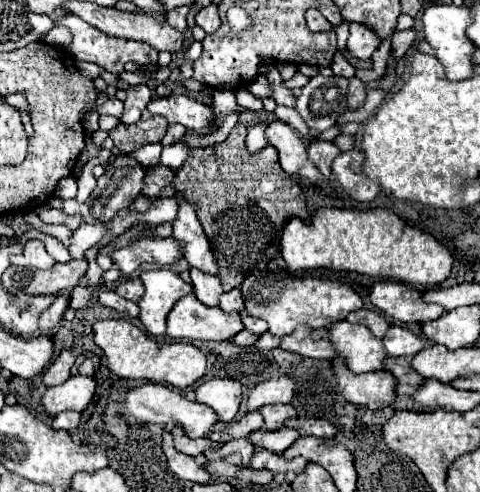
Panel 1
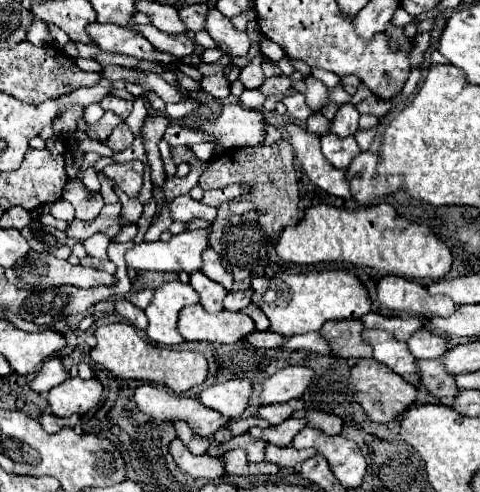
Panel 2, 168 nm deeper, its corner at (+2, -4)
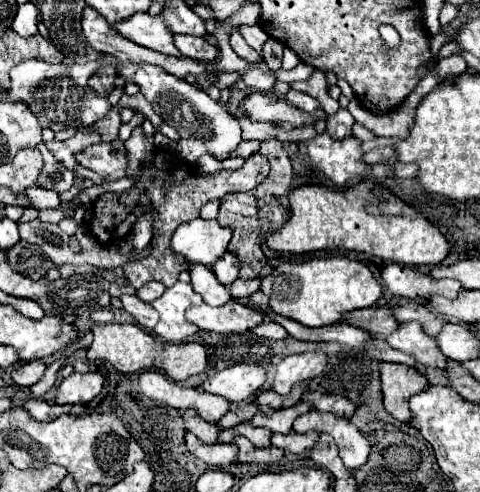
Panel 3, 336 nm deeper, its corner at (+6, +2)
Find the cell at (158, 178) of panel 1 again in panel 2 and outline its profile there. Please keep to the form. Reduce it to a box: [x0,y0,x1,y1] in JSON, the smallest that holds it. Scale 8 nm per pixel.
[103,161,144,197]

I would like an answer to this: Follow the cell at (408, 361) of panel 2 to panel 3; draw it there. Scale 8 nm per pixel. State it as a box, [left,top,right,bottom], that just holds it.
[389,323,445,367]

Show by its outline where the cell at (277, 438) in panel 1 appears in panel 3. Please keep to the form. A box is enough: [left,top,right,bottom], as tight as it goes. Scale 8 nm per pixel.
[251,401,311,433]

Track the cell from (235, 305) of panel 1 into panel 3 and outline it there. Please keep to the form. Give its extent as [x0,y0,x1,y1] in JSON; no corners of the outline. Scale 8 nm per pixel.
[229,279,261,299]

